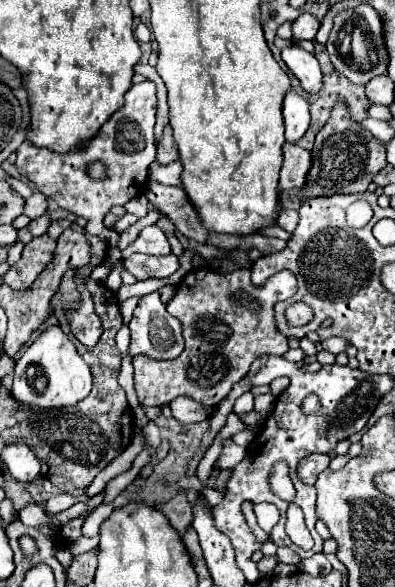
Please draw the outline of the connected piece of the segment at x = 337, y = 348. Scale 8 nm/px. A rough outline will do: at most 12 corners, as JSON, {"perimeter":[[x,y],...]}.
{"perimeter":[[331,337],[321,341],[321,347],[331,353],[341,353],[347,339]]}

